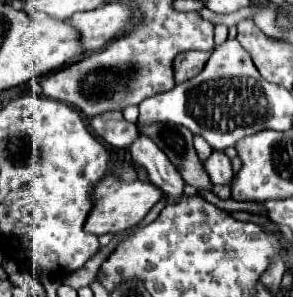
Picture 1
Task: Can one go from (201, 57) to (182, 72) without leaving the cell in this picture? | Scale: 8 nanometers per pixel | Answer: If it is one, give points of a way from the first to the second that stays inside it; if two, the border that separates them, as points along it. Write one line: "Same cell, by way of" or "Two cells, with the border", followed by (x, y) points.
Same cell, by way of (189, 65)

